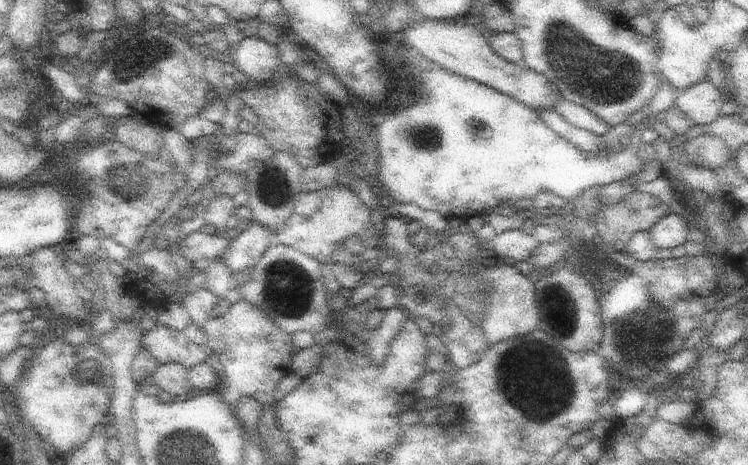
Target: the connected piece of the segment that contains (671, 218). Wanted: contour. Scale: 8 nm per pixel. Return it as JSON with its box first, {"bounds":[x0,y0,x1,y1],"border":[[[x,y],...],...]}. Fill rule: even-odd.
{"bounds":[649,211,688,248],"border":[[[670,211],[649,230],[649,236],[658,248],[676,248],[679,244],[687,243],[688,232],[688,221]]]}

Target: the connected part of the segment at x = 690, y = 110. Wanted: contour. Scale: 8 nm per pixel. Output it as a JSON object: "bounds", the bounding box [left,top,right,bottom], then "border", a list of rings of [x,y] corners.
{"bounds":[674,78,725,125],"border":[[[708,78],[679,92],[674,106],[685,112],[696,125],[709,125],[723,114],[725,89],[718,89]]]}

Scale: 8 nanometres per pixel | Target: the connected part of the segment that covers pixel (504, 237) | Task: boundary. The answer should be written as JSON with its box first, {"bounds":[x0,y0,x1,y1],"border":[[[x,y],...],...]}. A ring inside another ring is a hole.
{"bounds":[491,228,539,261],"border":[[[522,228],[504,231],[494,237],[492,244],[495,249],[491,256],[502,261],[526,261],[539,243],[534,235],[526,234]]]}

